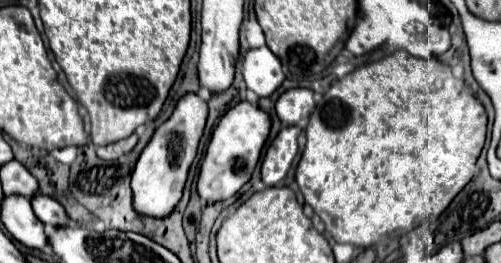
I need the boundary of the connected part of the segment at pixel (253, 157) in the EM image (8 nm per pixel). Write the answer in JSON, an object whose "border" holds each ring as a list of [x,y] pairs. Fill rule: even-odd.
{"border":[[[243,100],[235,104],[215,126],[213,138],[207,146],[201,172],[199,172],[199,182],[197,182],[197,192],[205,204],[215,204],[219,200],[227,200],[235,196],[243,184],[249,182],[261,150],[265,146],[265,140],[271,130],[271,118],[265,110],[259,106]]]}

